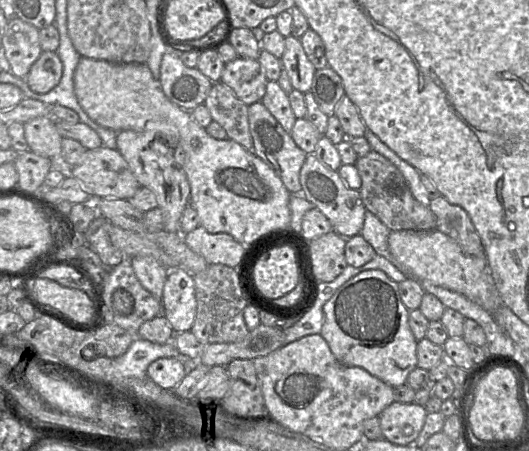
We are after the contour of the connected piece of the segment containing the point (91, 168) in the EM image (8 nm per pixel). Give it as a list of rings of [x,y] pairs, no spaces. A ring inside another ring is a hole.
[[[104,146],[87,149],[80,162],[72,167],[72,175],[83,184],[93,199],[129,199],[141,187],[122,154],[117,149]]]

